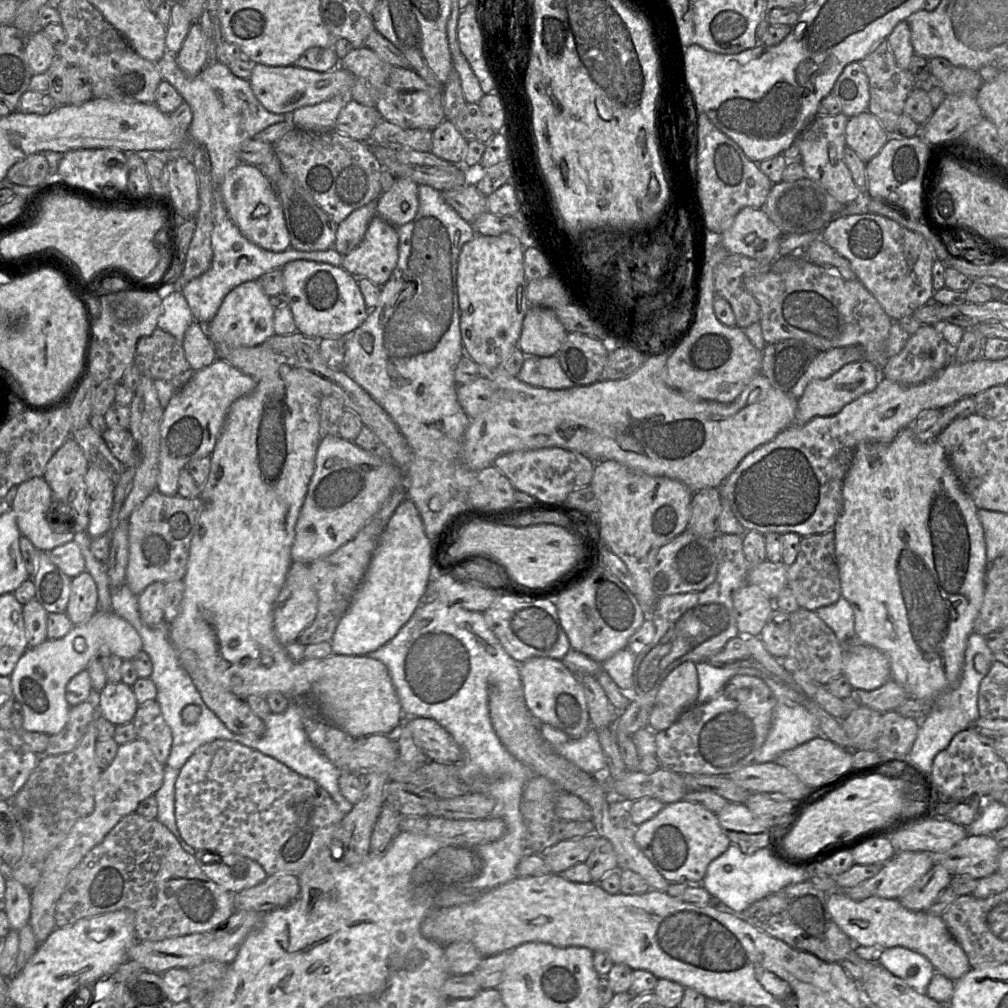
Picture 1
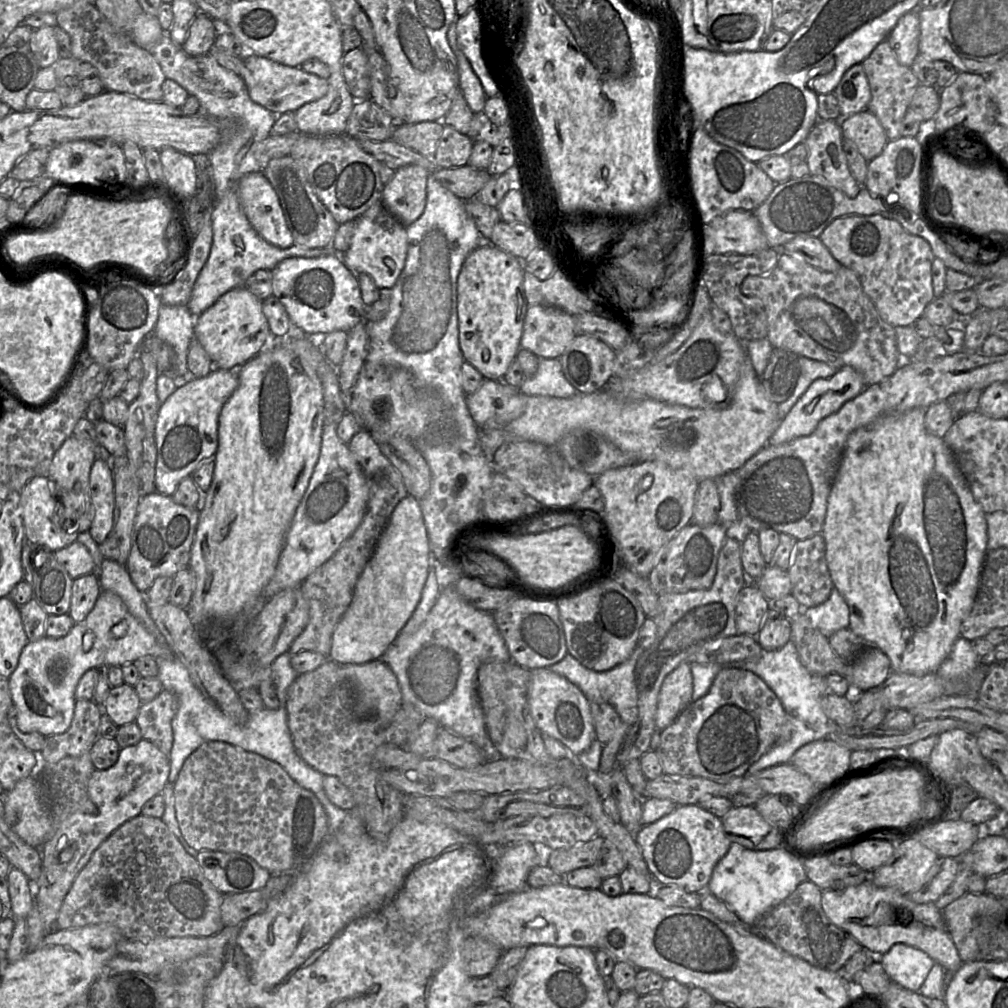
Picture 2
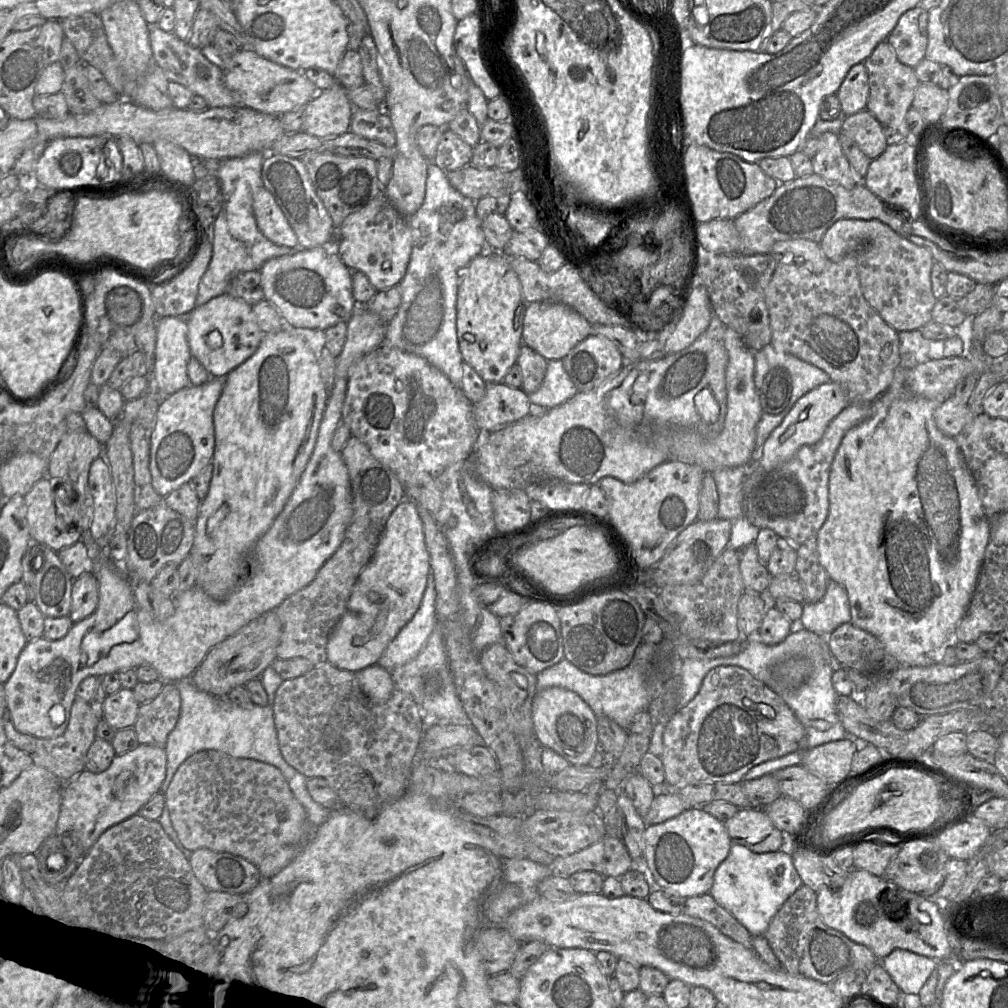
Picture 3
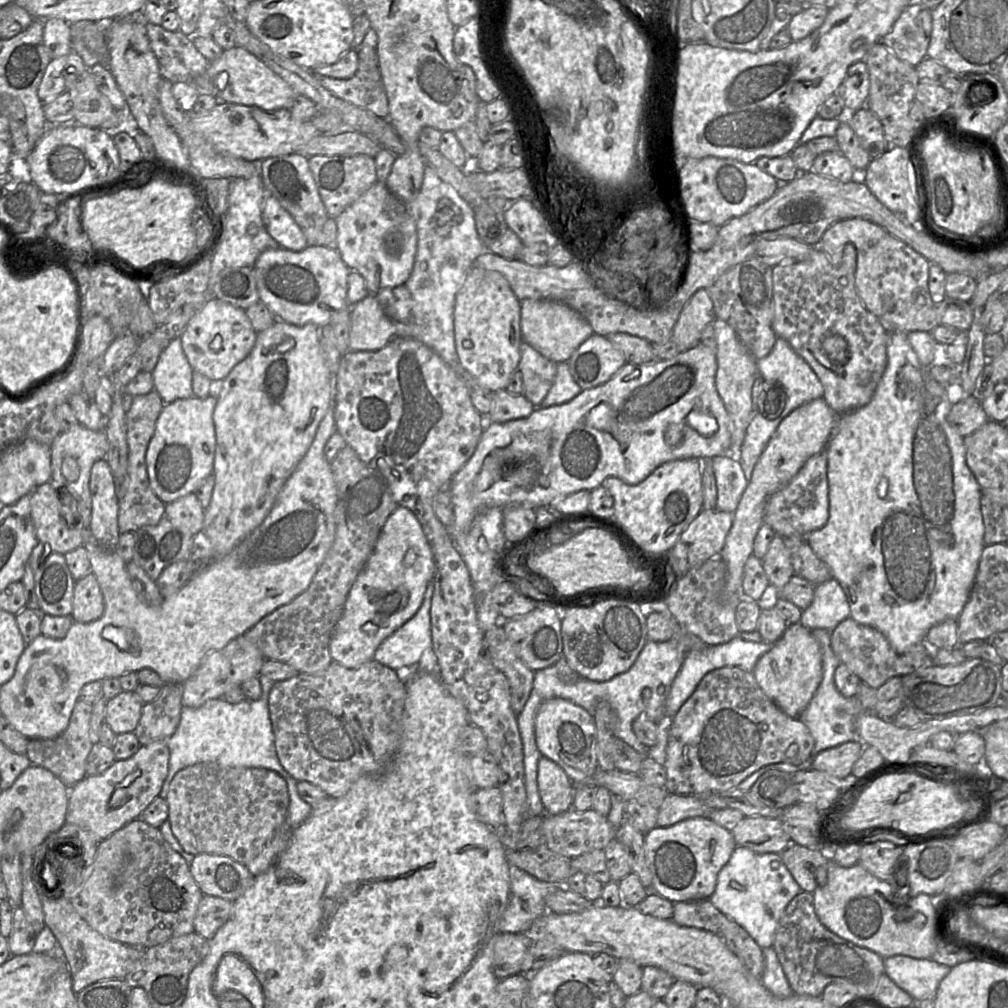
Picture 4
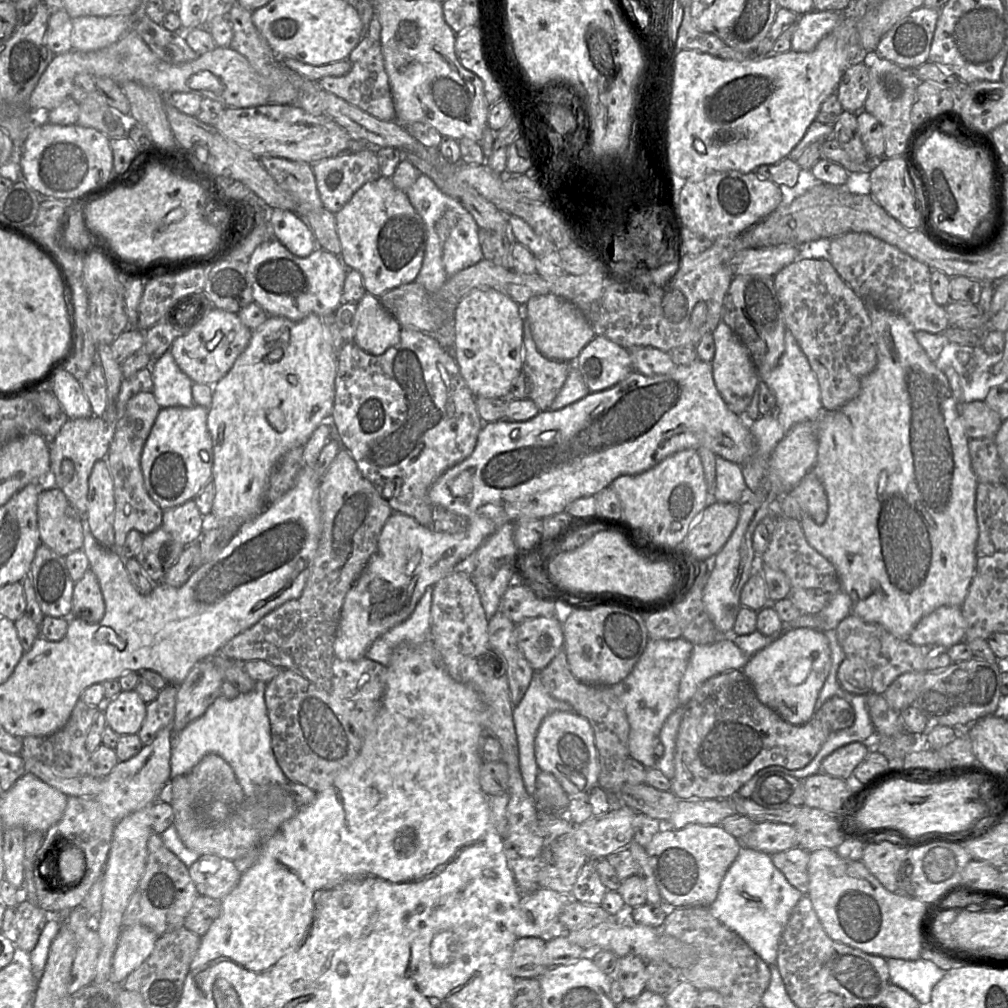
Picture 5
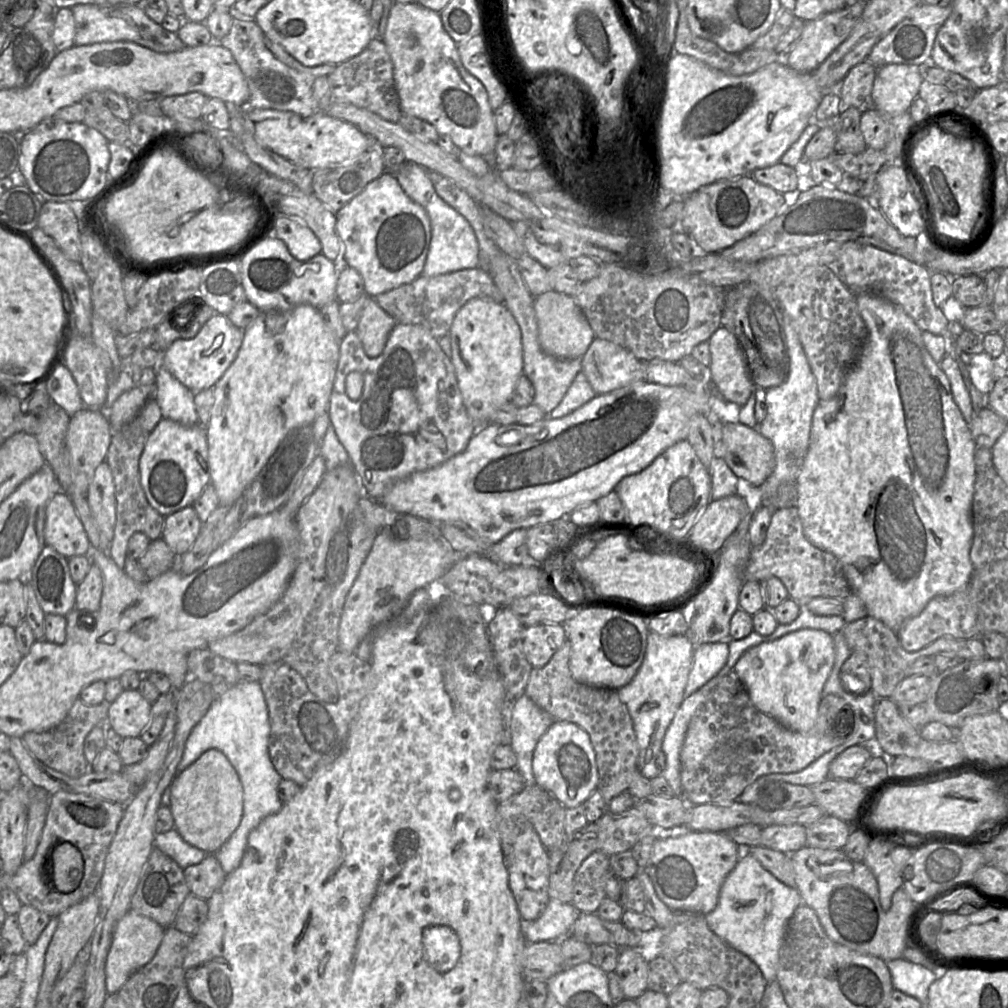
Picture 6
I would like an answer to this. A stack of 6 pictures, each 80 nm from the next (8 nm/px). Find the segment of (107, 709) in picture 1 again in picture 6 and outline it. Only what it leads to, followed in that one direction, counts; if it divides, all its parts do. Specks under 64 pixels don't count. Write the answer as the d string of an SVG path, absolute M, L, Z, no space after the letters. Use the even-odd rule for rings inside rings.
M124 690L108 705L107 726L121 738L140 737L150 722L151 704L137 691Z

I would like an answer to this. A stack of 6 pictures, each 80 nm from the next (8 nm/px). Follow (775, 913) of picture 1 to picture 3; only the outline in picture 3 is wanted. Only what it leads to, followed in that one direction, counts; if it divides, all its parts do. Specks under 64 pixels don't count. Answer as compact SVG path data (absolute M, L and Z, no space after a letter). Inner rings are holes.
M804 884L777 911L764 936L782 969L792 975L805 976L826 984L832 984L851 970L868 973L879 963L868 947L852 941L824 923L817 909L817 892Z

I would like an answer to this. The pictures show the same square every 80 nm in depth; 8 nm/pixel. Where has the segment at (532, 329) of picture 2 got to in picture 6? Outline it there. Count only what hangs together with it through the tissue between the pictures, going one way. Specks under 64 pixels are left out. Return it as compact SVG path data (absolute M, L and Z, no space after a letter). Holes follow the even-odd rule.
M550 290L534 297L534 309L539 343L546 354L563 359L581 358L584 355L595 334L573 297Z

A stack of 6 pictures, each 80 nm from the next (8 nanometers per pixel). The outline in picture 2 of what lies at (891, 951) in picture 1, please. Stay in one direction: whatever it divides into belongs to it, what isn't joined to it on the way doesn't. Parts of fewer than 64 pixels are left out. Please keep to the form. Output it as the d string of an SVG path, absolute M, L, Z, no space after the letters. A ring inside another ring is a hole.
M903 943L894 944L889 951L877 957L892 982L914 992L919 991L930 970L936 963L922 950Z

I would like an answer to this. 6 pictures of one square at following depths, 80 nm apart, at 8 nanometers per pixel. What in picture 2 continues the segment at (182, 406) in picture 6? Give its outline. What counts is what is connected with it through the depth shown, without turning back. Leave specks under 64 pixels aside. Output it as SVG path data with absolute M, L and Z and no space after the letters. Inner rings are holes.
M161 303L153 334L172 346L176 353L174 367L163 374L175 381L190 378L187 355L194 338L195 317L187 305L164 305Z

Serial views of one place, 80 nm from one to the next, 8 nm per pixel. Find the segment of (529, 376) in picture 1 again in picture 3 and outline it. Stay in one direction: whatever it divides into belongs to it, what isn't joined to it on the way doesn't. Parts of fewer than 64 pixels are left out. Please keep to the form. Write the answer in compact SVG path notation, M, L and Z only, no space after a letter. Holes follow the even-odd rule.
M562 360L548 361L540 388L528 394L534 408L551 409L572 399L579 392L567 374Z

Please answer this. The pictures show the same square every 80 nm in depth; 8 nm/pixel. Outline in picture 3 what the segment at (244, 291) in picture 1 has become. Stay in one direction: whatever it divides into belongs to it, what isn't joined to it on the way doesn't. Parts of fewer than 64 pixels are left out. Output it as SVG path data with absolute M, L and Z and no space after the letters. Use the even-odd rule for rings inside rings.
M226 293L197 306L186 319L191 355L205 367L211 378L226 378L255 353L267 334L260 329L250 304Z

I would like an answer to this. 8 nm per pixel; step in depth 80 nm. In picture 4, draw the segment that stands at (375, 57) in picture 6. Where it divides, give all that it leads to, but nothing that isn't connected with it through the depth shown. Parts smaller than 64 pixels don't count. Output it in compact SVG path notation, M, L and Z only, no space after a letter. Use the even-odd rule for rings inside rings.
M359 63L356 73L349 79L314 75L324 88L335 96L370 110L381 118L389 117L388 99L379 67Z

